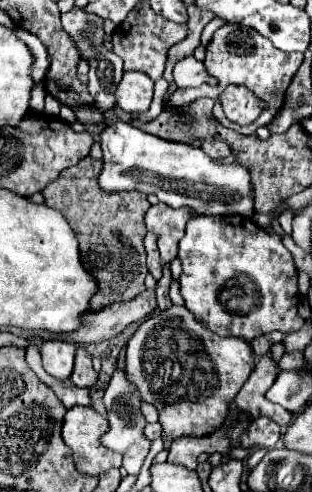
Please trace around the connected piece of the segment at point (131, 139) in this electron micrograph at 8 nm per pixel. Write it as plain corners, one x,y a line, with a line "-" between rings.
127,122
109,124
99,136
103,150
103,168
99,174
99,186
107,194
139,190
143,194
157,194
161,202
171,208
189,206
199,214
211,216
251,216
251,182
247,168
239,164
217,164
213,162
203,148
183,142
169,142
151,134
141,132
139,128

